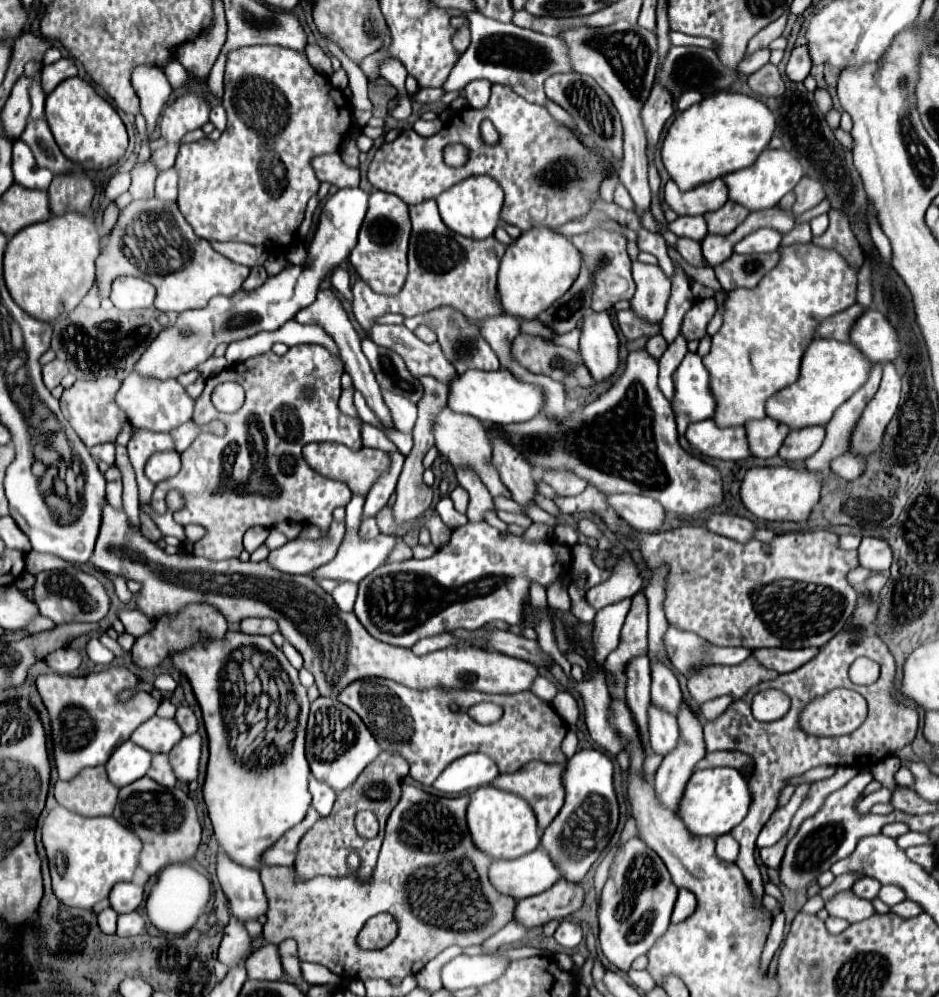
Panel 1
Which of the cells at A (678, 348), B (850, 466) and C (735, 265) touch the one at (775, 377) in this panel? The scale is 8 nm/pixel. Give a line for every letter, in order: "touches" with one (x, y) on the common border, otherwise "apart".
A: apart
B: apart
C: touches (761, 279)

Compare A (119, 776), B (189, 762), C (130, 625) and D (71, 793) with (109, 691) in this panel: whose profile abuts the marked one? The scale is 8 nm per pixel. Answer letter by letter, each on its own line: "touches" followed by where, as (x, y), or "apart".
A: touches (115, 749)
B: apart
C: apart
D: touches (80, 771)

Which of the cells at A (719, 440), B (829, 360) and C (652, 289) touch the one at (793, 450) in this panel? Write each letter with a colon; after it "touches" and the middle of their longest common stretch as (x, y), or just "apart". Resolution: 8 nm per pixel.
A: apart
B: touches (807, 427)
C: apart

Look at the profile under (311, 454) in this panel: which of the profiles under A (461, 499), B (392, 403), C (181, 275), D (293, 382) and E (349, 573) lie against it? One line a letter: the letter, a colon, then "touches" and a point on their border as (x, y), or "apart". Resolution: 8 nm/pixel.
A: apart
B: apart
C: apart
D: touches (319, 442)
E: touches (359, 494)

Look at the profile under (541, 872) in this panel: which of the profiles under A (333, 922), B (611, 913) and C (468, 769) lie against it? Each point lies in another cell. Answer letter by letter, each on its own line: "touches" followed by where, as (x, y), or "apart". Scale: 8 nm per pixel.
A: touches (494, 888)
B: apart
C: apart

